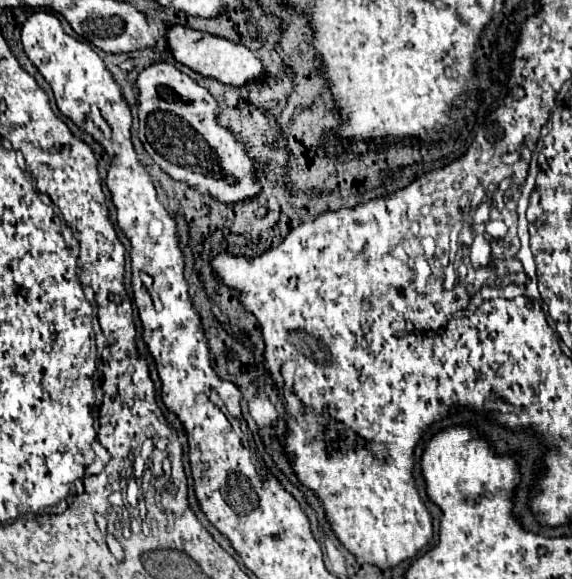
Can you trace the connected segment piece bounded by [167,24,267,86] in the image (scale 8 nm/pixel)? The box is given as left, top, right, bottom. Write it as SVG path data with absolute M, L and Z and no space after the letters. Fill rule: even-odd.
M179 24L169 28L167 40L169 40L169 48L171 48L173 56L181 64L199 72L201 76L215 78L229 86L243 86L247 82L265 82L267 80L267 70L265 70L265 64L261 62L261 58L257 58L253 50L249 50L241 44L233 44L225 38L211 36L207 32L199 32L199 30L187 28L187 26L179 26Z

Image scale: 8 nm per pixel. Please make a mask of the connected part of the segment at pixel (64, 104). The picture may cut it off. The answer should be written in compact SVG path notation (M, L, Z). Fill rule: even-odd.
M41 10L41 12L35 12L33 16L29 16L29 20L25 22L25 26L21 30L21 42L23 42L25 54L31 58L31 62L37 66L37 70L43 74L43 78L51 84L55 100L57 100L57 108L61 110L61 114L71 118L79 128L87 130L93 138L101 140L103 138L101 130L89 118L89 106L93 104L93 102L89 102L91 90L81 88L81 86L89 84L91 78L99 80L101 72L105 72L105 70L109 72L109 68L105 66L103 58L95 52L95 48L85 40L77 40L77 38L69 36L63 30L57 14L53 14L49 10Z

